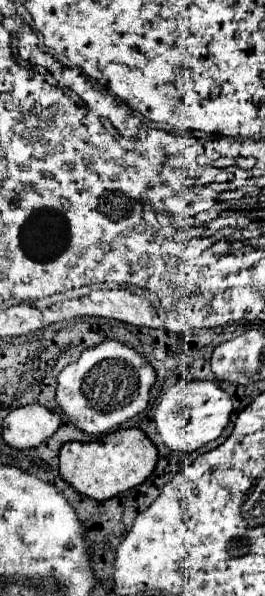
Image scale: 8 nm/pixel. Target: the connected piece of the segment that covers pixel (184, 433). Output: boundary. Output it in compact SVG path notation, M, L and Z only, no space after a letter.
M178 381L164 391L160 407L156 407L154 423L162 441L182 453L192 453L210 441L216 441L226 429L232 415L232 397L216 381Z

